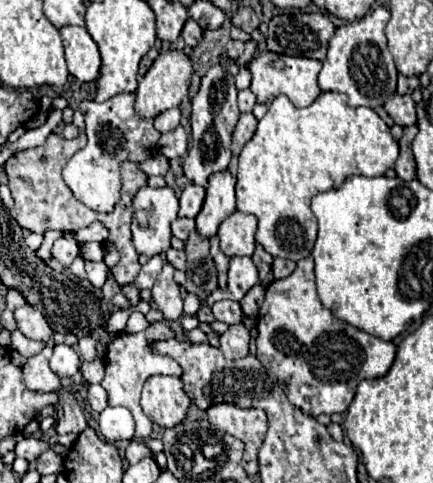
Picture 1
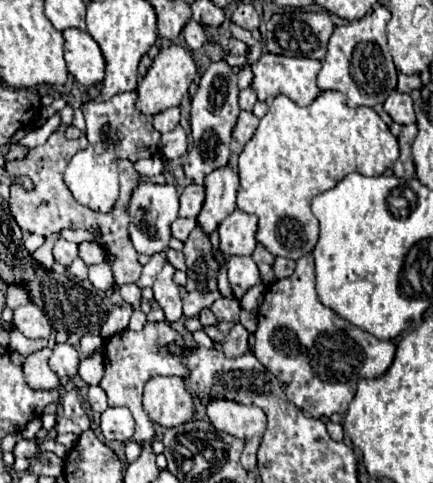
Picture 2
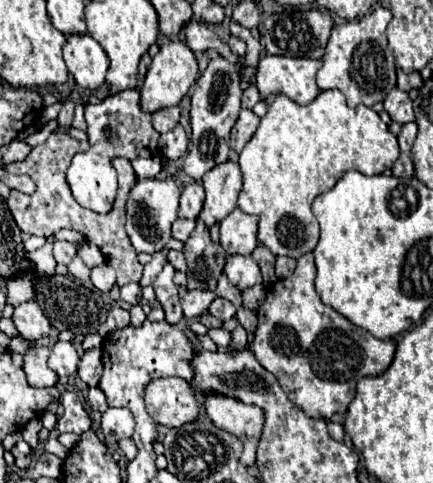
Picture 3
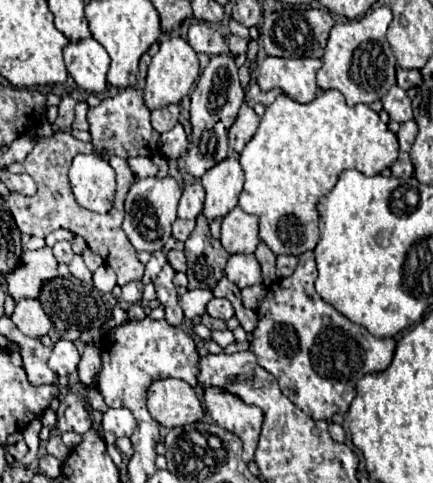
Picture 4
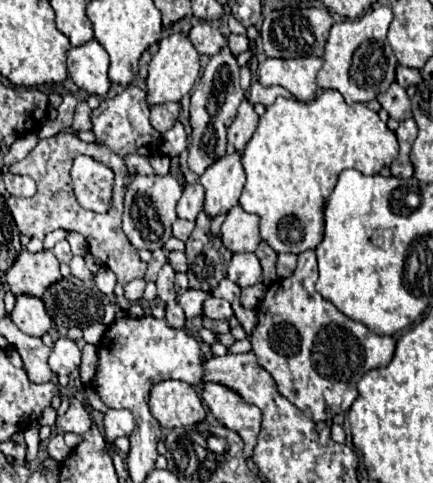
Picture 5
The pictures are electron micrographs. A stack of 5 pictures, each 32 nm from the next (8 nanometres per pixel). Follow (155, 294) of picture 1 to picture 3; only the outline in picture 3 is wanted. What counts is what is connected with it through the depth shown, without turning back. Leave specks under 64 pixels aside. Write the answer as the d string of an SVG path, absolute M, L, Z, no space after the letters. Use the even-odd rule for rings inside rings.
M166 264L162 268L162 272L158 274L158 278L154 280L156 300L162 304L162 308L166 312L166 320L170 324L176 324L176 322L182 320L182 306L180 306L180 298L178 298L178 288L172 282L174 272L176 270L170 264Z

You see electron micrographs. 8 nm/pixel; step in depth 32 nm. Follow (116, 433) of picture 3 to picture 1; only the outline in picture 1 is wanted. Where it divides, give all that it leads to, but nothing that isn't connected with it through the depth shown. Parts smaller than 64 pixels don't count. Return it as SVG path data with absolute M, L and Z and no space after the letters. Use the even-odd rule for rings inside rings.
M108 406L106 410L102 410L98 418L98 428L100 428L100 434L110 442L134 438L132 414L128 412L128 408L122 408L122 406L116 406L116 408Z

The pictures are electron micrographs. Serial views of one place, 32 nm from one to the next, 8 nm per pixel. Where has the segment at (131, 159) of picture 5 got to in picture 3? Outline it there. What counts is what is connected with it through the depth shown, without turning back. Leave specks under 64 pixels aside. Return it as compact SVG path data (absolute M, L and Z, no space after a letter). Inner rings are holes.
M155 155L149 158L136 158L132 162L132 168L136 170L138 178L154 178L162 170L161 157Z

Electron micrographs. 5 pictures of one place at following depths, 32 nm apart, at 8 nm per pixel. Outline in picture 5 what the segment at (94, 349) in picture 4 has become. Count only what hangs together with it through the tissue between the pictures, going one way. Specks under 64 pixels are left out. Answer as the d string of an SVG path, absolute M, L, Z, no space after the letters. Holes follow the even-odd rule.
M86 344L82 350L82 362L80 362L80 380L84 384L90 384L98 366L98 348L92 344Z

